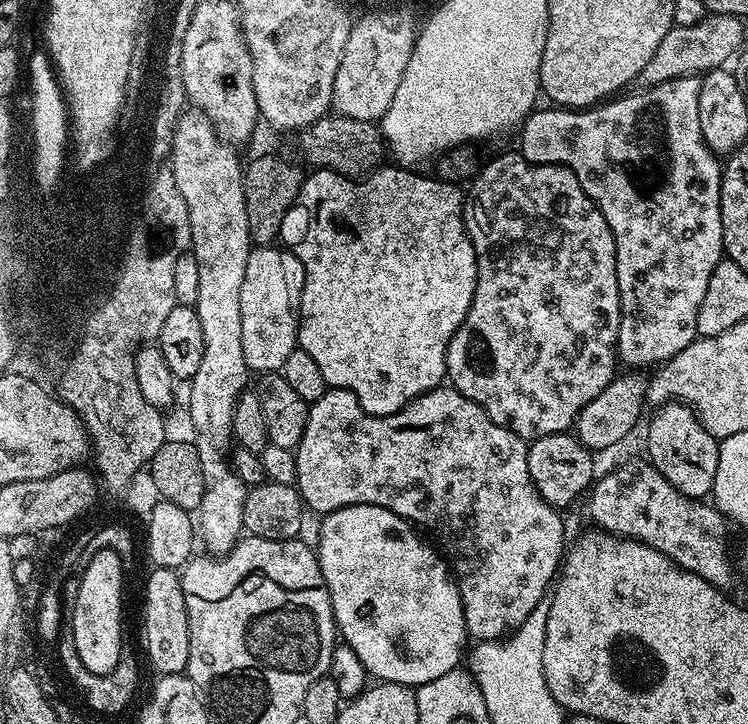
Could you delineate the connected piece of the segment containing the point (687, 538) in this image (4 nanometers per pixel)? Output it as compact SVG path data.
M644 458L620 464L599 480L600 477L591 485L587 497L588 512L599 531L629 540L641 540L713 587L727 589L727 584L732 580L732 564L728 561L730 524L715 504L682 494L670 486L659 470Z

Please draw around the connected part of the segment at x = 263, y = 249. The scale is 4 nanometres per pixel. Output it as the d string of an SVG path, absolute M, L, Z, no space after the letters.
M256 246L253 247L250 258L246 258L246 278L242 278L242 354L246 358L246 366L249 373L263 374L266 372L280 372L283 369L286 358L298 347L296 330L298 327L298 304L294 299L294 284L288 281L288 264L284 261L282 253L276 249L276 246Z

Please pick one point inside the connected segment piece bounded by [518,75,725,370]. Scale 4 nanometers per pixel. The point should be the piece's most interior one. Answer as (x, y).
(641, 158)

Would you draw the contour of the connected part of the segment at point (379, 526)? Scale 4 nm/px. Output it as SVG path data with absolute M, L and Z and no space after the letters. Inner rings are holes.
M377 504L346 506L321 520L320 545L314 551L330 594L336 630L339 639L358 654L369 677L386 684L419 686L457 667L470 637L460 589L445 557L431 543L423 544L421 533L409 521Z

